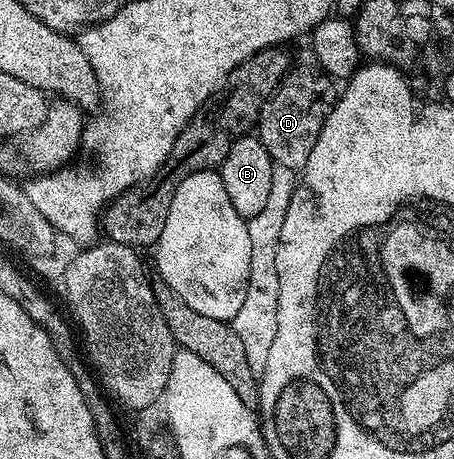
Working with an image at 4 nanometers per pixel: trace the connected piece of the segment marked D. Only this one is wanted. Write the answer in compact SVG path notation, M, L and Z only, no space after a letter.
M290 69L288 75L281 79L277 85L277 91L265 101L261 109L261 116L257 120L255 127L256 137L260 138L263 148L267 148L267 152L272 156L274 163L279 166L286 166L295 172L304 170L307 164L307 156L311 156L313 145L317 139L317 135L321 132L322 119L313 115L313 110L321 110L328 112L332 106L337 103L339 90L334 79L320 69L313 70L297 70Z

